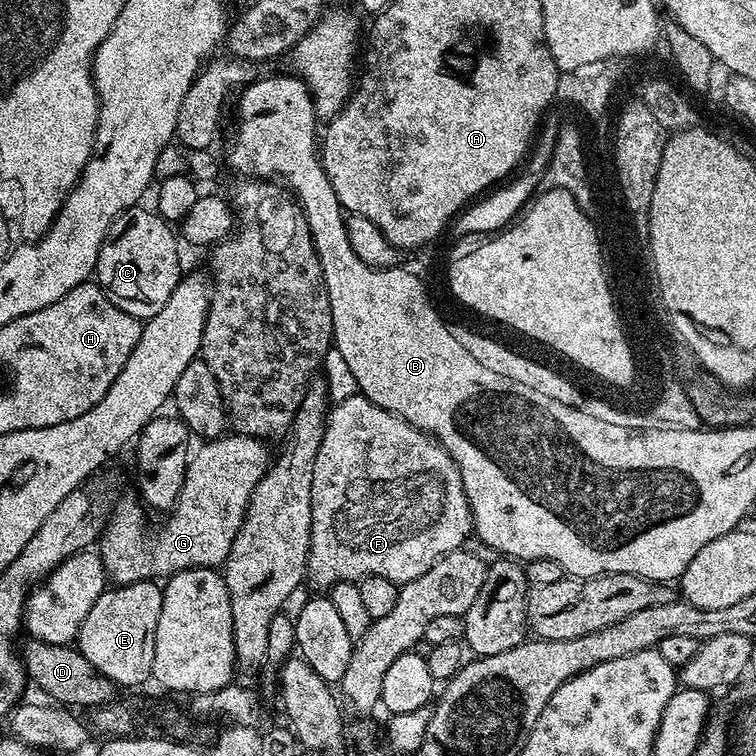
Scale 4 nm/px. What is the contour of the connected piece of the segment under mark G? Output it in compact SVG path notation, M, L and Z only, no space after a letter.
M228 434L201 443L197 452L191 453L188 469L184 472L184 485L172 511L163 517L164 524L151 528L144 521L146 508L139 499L120 500L114 504L114 511L108 518L107 525L98 541L98 555L104 563L105 577L113 585L133 584L139 580L167 578L174 572L187 568L219 569L230 554L230 546L238 534L248 512L248 503L254 494L254 486L264 477L270 463L270 452L263 439L255 436Z

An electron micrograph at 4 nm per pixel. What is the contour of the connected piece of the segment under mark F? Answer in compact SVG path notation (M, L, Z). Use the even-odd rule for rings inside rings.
M359 394L346 398L340 403L333 403L328 413L326 430L322 434L322 446L318 446L318 458L314 458L314 482L310 486L310 506L312 507L312 529L310 530L310 546L308 547L308 569L306 580L313 584L316 590L328 590L337 581L359 582L367 576L378 578L390 578L398 586L418 578L426 570L430 570L442 557L451 552L463 549L473 535L472 511L468 505L468 499L462 486L462 478L454 458L444 449L435 436L423 432L410 422L406 422L394 412L382 410L374 402L370 402L365 396Z

